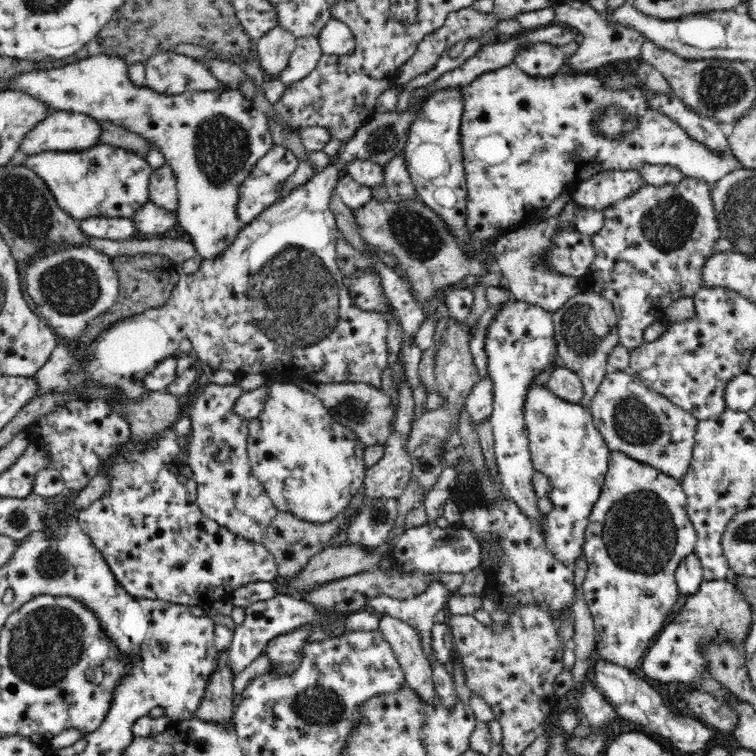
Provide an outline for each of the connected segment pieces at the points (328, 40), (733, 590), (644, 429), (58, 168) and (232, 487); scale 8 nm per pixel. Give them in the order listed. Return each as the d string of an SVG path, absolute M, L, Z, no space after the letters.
M331 18L327 26L316 38L319 48L326 54L350 54L355 48L355 39L351 29L341 20Z
M724 579L705 581L698 592L683 599L684 606L676 618L671 623L669 621L666 623L647 648L641 658L641 667L643 676L648 678L660 682L677 681L697 686L700 674L707 669L698 642L714 636L721 636L734 642L744 640L748 630L751 630L755 615L752 606L746 603L737 586Z
M608 370L589 405L596 428L612 452L622 452L667 476L681 480L692 459L698 419L672 404L662 393L647 386L627 370Z
M107 144L74 152L43 152L27 156L22 167L34 171L54 195L58 207L76 220L90 217L133 218L148 201L152 169L146 159Z
M208 383L189 410L190 429L188 443L184 448L188 465L193 471L193 478L197 483L197 504L204 517L214 520L218 525L230 529L230 532L248 540L261 543L272 520L278 515L272 499L267 495L263 485L254 477L251 470L248 442L250 419L238 416L234 412L236 404L245 390L237 383L218 384Z

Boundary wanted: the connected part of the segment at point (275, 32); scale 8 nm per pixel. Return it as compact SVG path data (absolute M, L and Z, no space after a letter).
M279 25L272 28L266 36L256 39L254 52L258 55L259 66L267 74L267 78L279 78L288 66L296 44L297 39Z

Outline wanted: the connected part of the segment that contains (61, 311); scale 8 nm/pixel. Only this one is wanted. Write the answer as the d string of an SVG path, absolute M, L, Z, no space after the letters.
M66 248L28 266L26 292L36 304L35 313L52 327L60 343L80 345L80 338L90 321L116 304L118 275L107 254L92 248Z

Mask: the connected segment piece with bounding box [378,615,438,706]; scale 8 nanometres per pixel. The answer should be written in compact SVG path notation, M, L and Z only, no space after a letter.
M380 615L378 629L393 648L407 684L419 694L424 704L437 705L430 663L422 651L418 631L390 615Z

